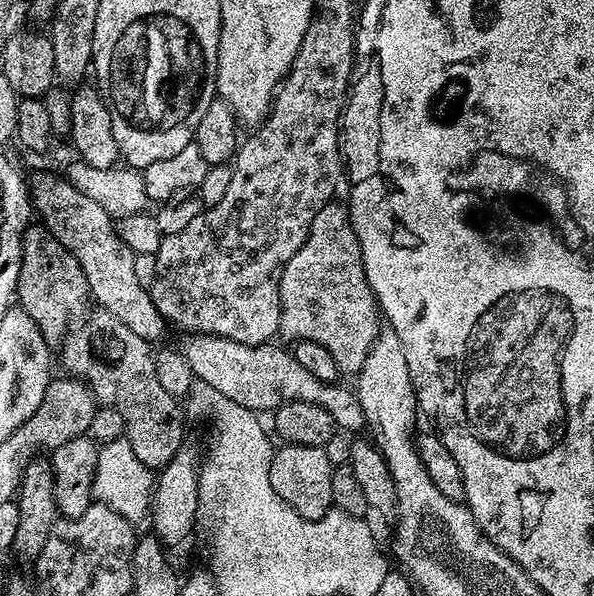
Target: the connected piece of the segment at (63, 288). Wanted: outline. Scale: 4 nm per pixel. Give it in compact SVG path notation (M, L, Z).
M42 226L28 227L27 231L23 233L23 257L19 271L17 304L18 307L25 310L25 314L29 314L29 318L33 318L33 322L37 322L41 334L51 346L58 345L62 341L72 327L71 319L79 315L82 317L84 315L83 307L89 304L85 274L81 270L77 258L73 258L73 254L69 254L69 250L65 250L65 246L61 246L61 242L57 242L51 237L47 229Z

